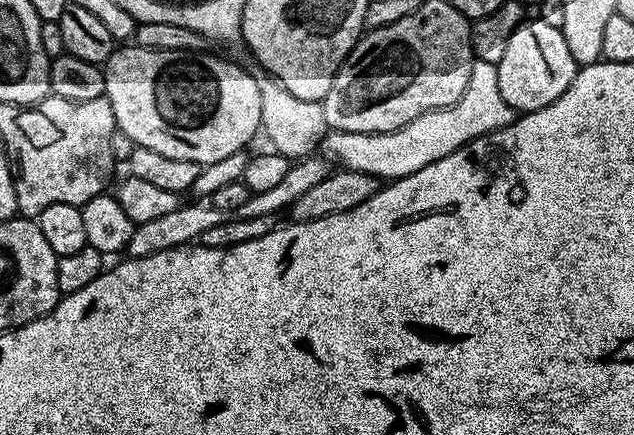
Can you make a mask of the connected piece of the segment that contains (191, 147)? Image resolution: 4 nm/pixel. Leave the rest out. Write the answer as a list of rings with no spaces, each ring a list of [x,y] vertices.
[[[120,46],[103,65],[106,78],[105,96],[114,106],[117,129],[131,138],[135,147],[158,150],[166,158],[186,158],[199,164],[213,164],[218,158],[241,151],[256,132],[261,131],[262,94],[253,73],[243,72],[228,60],[207,56],[207,51],[146,50],[135,46]]]

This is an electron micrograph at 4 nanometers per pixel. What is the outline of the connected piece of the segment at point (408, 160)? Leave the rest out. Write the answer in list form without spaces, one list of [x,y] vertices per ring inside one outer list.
[[[476,60],[470,70],[470,82],[466,82],[466,90],[458,102],[422,114],[414,118],[414,122],[393,132],[362,134],[329,131],[324,137],[322,152],[329,161],[337,160],[341,169],[379,176],[381,181],[391,182],[430,166],[430,162],[438,162],[438,158],[446,158],[446,154],[454,154],[454,150],[466,146],[479,136],[505,128],[517,115],[516,109],[509,106],[506,98],[502,98],[502,90],[498,90],[496,66]]]

